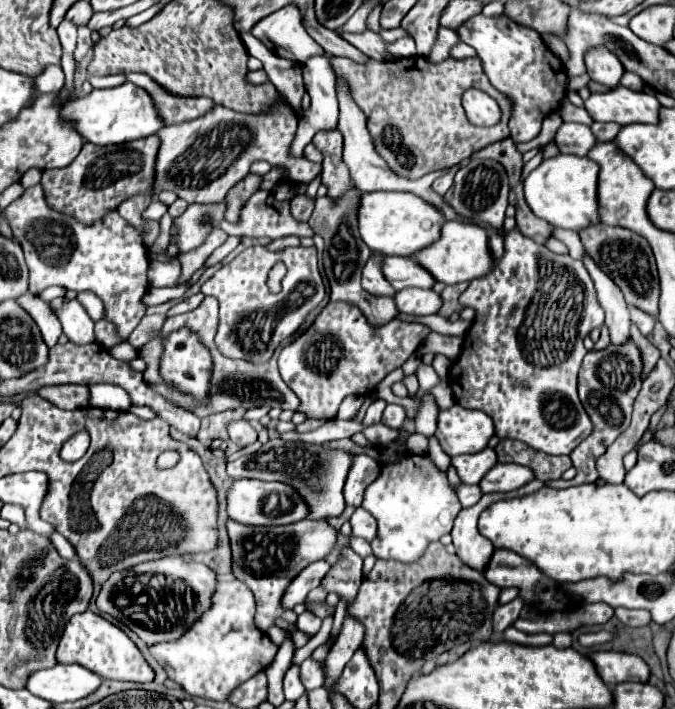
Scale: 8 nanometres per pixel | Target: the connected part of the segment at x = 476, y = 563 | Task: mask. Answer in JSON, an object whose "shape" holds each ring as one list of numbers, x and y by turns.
{"shape":[[534,479,531,483,508,493,489,493,484,494,481,500,472,507,465,507,459,511,451,537,453,537,453,545,457,549,457,555,461,557,461,561,469,563,471,567,477,567,479,571,485,569,485,563,489,561,489,555,493,553,493,543,489,543,489,539,485,539,479,529,477,529,477,519,489,505,494,502,511,499,515,497,523,497,537,492,545,485,544,482]]}

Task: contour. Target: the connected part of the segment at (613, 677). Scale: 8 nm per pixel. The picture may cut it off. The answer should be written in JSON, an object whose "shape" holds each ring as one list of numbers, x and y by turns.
{"shape":[[597,651,589,655,595,663,601,679,613,689,619,683,625,681,649,681,649,665,639,657,631,653,615,653,615,651]]}

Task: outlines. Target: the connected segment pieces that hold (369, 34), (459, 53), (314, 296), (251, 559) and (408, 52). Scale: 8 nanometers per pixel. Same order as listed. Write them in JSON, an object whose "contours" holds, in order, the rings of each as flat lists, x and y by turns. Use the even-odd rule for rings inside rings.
{"contours":[[[363,31,361,35,341,35,341,37,345,37,351,45,361,49,367,57,391,59,389,55,385,55,385,41,381,39,381,35,377,35,373,31]],[[457,43,453,49,451,49,451,57,455,59,465,59,465,57,475,57,477,51,473,47,469,47,467,43]],[[257,245,257,247,247,247,235,259,231,259,229,265,223,265,209,281,205,281,201,285,201,293,213,295,219,301,219,329,217,329,217,337,215,337,217,349,229,359,243,359,253,365,259,365,259,363,267,363,273,357,273,353,281,341,289,339,293,333,299,331,299,327,305,323,307,315,323,301,325,285,323,285,319,265,317,265,315,245,313,247,303,247,303,245,287,247,281,251,267,251,265,247],[277,261,283,261,287,265,287,275,281,281,283,291,279,295,271,295,267,289,267,273]],[[303,519,283,527,249,527,227,521,227,529,233,549,233,573,253,591,257,601,257,627,267,631,271,625,275,625,277,619,295,623,297,613,281,605,283,593,299,575,299,571,303,571,313,561,325,559,331,553,337,543,337,529,327,519]],[[403,37,403,39,397,39,395,43,389,43,387,53,391,57,415,57,415,41,413,41,413,37]]]}

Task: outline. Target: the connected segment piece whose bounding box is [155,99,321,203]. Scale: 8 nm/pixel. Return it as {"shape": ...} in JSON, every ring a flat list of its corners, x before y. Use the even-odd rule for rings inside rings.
{"shape":[[279,99,263,113,239,113,223,105,213,105,213,109,201,117,163,127,157,133,161,151,157,155,155,195,161,189,169,189,189,203,213,203,223,199,227,191,249,173,255,161,283,165,289,183,309,183,319,175,321,165,287,155,289,143,297,131,297,121,299,117,291,105]]}

